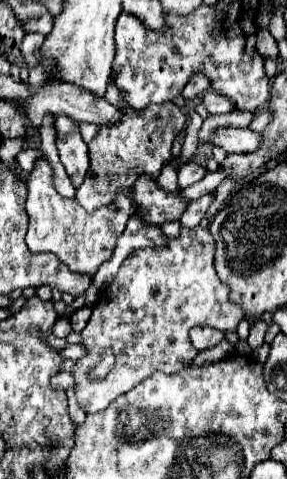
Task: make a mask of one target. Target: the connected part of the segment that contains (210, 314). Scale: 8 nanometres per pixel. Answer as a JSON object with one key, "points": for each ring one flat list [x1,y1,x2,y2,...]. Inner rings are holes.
{"points":[[182,227,178,237,166,237,166,241,166,247,136,249,126,257,82,331,82,343,90,353,76,363,72,375,76,377,78,405,86,413,106,409,118,395,128,393,156,371,182,371,196,357,188,337,192,327,208,325,228,333,236,331,244,319,242,309,230,303,228,291,214,271,214,239,208,227],[108,349,116,357,112,371,102,379,92,379,90,371]]}

